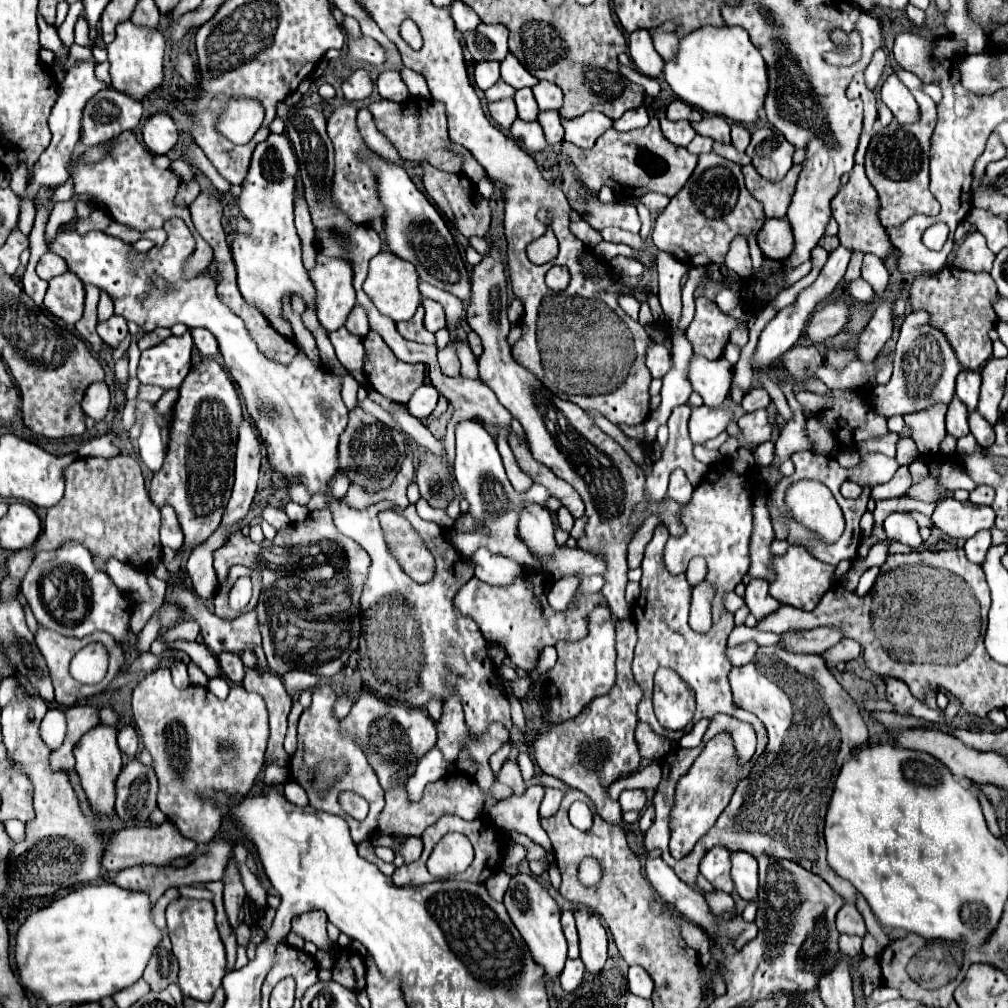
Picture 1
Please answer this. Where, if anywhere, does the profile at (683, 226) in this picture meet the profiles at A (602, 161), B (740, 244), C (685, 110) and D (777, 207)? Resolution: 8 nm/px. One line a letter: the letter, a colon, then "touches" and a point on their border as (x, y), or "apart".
A: touches (688, 177)
B: touches (731, 242)
C: apart
D: touches (751, 194)

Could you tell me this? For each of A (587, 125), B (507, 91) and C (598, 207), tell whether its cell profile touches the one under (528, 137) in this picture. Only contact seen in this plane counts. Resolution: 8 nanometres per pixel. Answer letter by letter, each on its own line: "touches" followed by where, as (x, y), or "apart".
A: apart
B: apart
C: apart

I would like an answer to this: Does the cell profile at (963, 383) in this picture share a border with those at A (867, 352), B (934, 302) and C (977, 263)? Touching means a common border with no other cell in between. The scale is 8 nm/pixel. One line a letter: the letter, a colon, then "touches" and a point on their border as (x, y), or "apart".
A: apart
B: touches (971, 369)
C: apart

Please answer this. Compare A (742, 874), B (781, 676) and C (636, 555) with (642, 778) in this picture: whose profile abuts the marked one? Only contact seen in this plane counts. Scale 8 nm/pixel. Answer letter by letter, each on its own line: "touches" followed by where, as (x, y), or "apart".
A: apart
B: touches (660, 774)
C: apart

